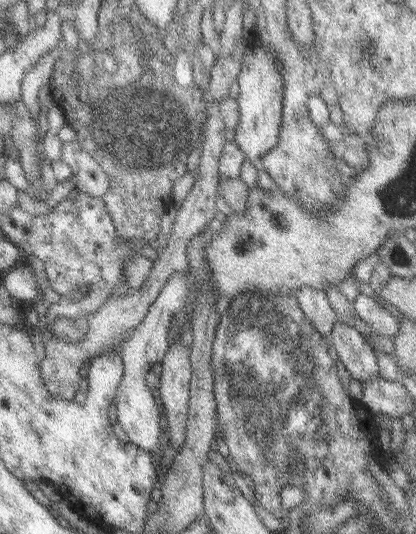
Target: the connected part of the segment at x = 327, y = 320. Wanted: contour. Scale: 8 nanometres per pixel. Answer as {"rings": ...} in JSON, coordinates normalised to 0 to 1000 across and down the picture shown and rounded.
{"rings":[[[728,537],[728,541],[709,547],[704,556],[755,616],[791,635],[800,610],[813,597],[791,569],[784,549],[762,545],[750,537]]]}

